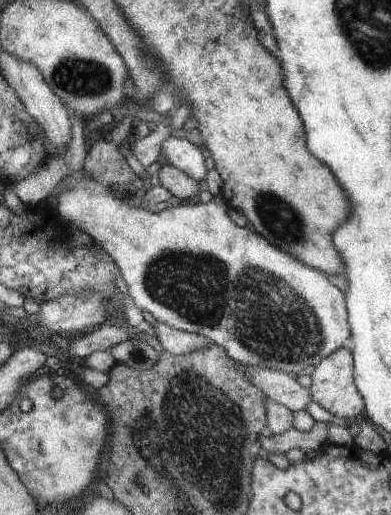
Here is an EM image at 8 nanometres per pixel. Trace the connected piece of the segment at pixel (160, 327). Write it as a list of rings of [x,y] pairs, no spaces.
[[[154,322],[153,326],[155,327],[155,337],[161,343],[163,351],[174,356],[197,352],[199,348],[211,344],[211,341],[202,335],[180,332],[161,322]]]

